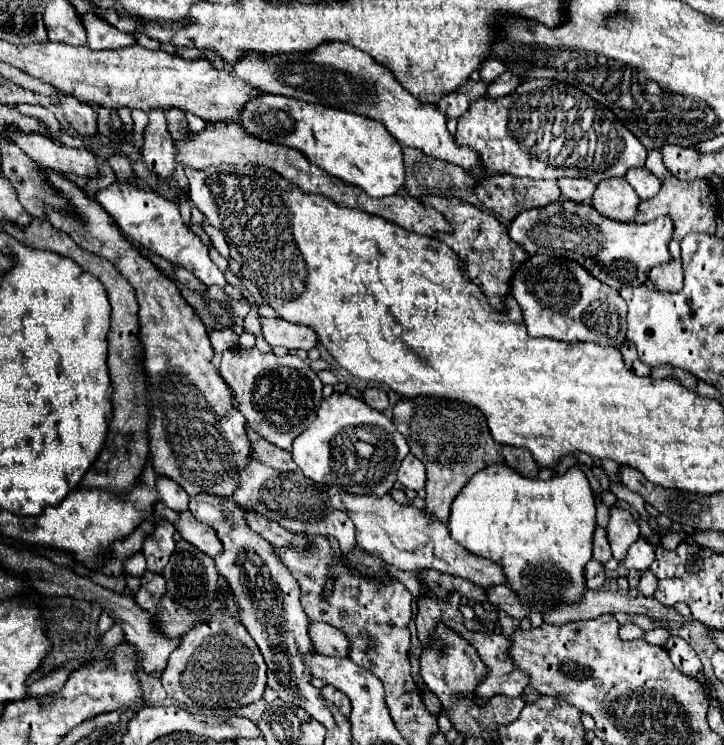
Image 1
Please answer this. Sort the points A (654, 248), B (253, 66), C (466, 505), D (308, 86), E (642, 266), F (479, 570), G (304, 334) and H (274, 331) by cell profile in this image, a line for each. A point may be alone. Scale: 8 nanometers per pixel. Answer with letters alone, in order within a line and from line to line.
A E
B D
C
F
G H

